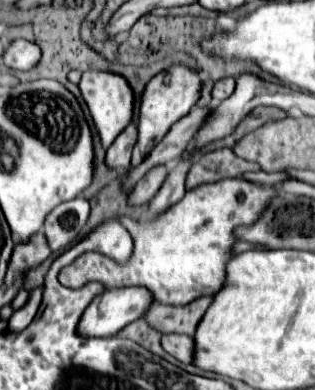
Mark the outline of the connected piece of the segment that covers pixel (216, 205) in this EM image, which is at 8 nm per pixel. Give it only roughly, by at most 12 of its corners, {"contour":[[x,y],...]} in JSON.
{"contour":[[201,184],[155,220],[119,222],[127,264],[87,252],[69,288],[143,286],[159,304],[213,296],[233,228],[253,224],[275,188]]}

